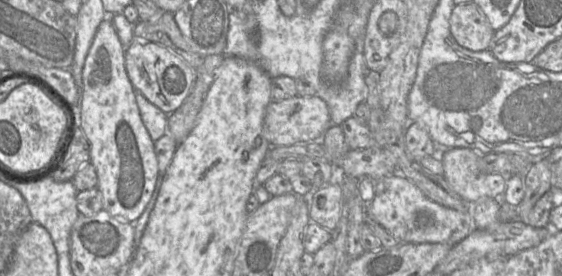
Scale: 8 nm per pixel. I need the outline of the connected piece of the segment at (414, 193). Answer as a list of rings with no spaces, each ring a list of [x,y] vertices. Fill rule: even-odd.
[[[398,169],[393,175],[376,181],[374,198],[366,206],[366,213],[400,243],[446,243],[454,246],[476,229],[467,207],[464,210],[455,210],[430,200]]]

